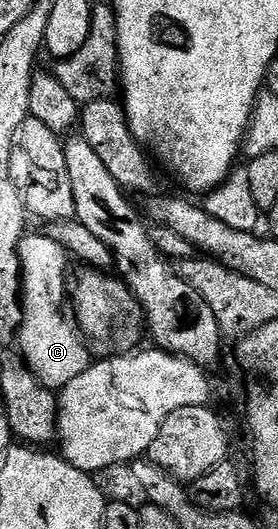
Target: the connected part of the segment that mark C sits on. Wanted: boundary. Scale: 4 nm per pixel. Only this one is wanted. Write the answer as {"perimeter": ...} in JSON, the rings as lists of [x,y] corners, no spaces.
{"perimeter":[[[46,233],[31,234],[26,234],[21,244],[23,324],[19,326],[17,336],[18,354],[45,386],[61,389],[69,385],[73,377],[81,377],[81,373],[91,367],[93,356],[68,308],[67,311],[63,308],[63,302],[69,299],[69,252]]]}

